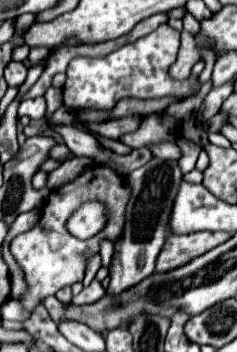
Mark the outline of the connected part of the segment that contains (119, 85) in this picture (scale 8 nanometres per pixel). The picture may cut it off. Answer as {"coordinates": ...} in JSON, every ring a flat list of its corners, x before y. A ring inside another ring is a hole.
{"coordinates":[[167,23,159,25,149,35,113,51,103,59,85,59,77,57,67,67,67,83,63,87,63,105,77,111,77,109,111,109,121,97,165,97,165,95,179,95,189,97,197,91,197,77,189,77,189,81,173,81,167,75,169,65,177,57,181,33]]}

